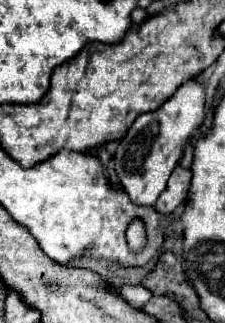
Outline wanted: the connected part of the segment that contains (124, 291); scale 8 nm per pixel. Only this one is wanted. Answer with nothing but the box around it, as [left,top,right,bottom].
[111,285,153,307]

